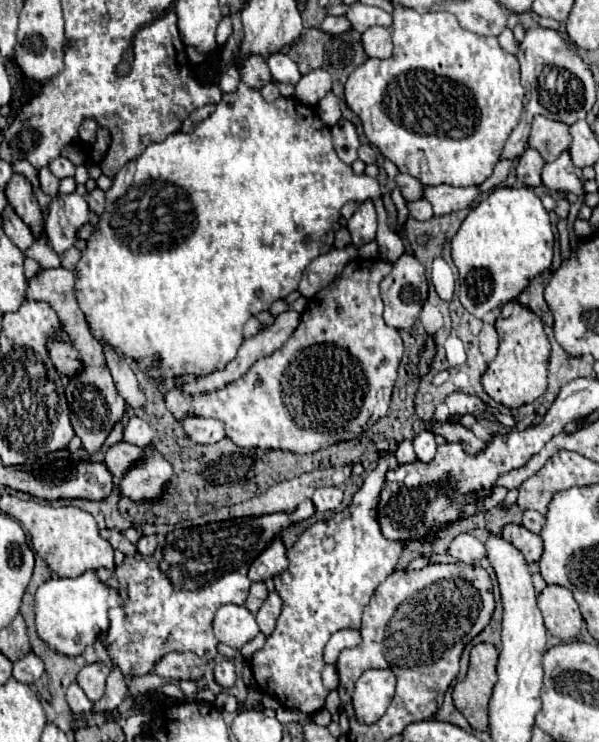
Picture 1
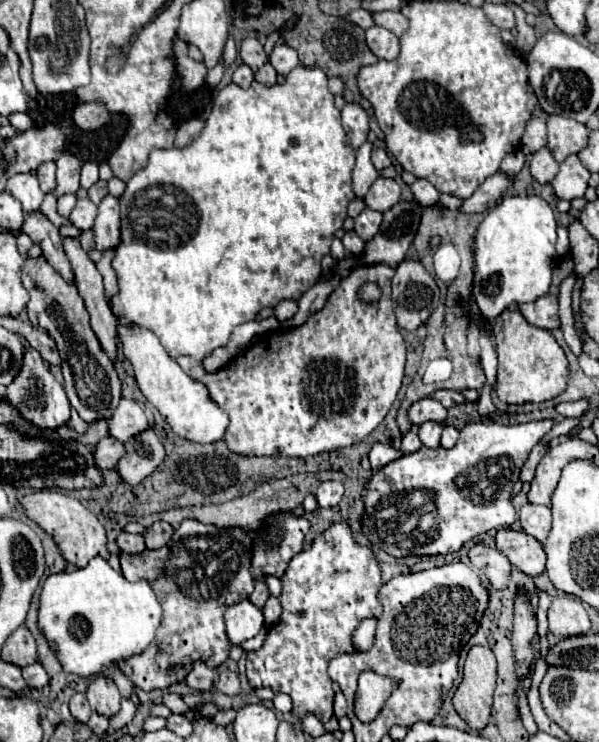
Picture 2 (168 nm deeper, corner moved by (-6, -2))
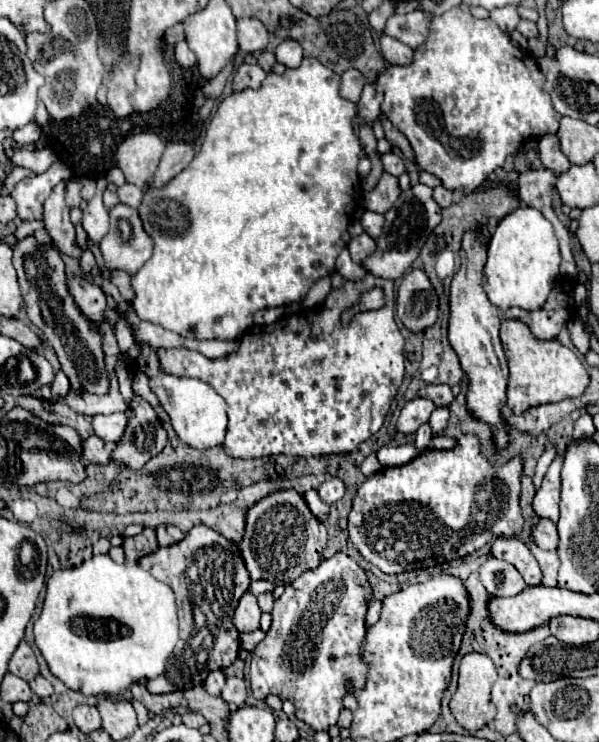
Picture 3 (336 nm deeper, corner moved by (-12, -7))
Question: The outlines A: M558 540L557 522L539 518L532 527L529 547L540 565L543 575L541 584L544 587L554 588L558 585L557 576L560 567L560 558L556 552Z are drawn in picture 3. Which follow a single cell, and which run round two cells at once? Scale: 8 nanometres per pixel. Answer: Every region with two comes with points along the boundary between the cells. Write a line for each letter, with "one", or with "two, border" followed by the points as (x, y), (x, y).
A: two, border (531, 537), (532, 541), (539, 548), (555, 551)

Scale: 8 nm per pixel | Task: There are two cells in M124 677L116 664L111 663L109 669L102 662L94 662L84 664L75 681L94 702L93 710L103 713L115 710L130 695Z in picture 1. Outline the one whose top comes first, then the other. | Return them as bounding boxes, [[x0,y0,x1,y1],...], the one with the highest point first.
[[76,662,110,702],[93,663,130,713]]

